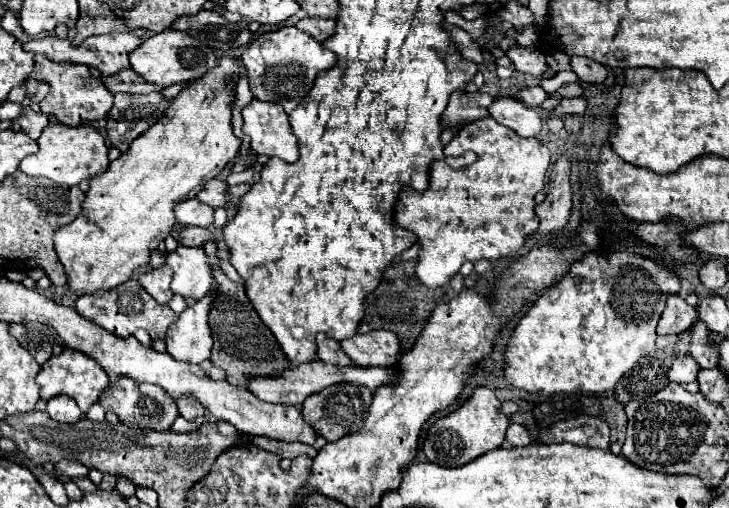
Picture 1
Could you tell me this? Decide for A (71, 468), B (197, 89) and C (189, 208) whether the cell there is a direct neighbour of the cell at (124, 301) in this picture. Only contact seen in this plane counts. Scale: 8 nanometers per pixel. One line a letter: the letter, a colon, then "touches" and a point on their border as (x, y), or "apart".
A: apart
B: touches (105, 289)
C: apart

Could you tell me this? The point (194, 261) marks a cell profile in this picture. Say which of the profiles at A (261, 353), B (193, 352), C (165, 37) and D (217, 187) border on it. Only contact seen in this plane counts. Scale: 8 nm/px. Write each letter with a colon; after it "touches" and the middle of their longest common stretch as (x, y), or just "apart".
A: touches (213, 276)
B: touches (204, 295)
C: apart
D: apart

